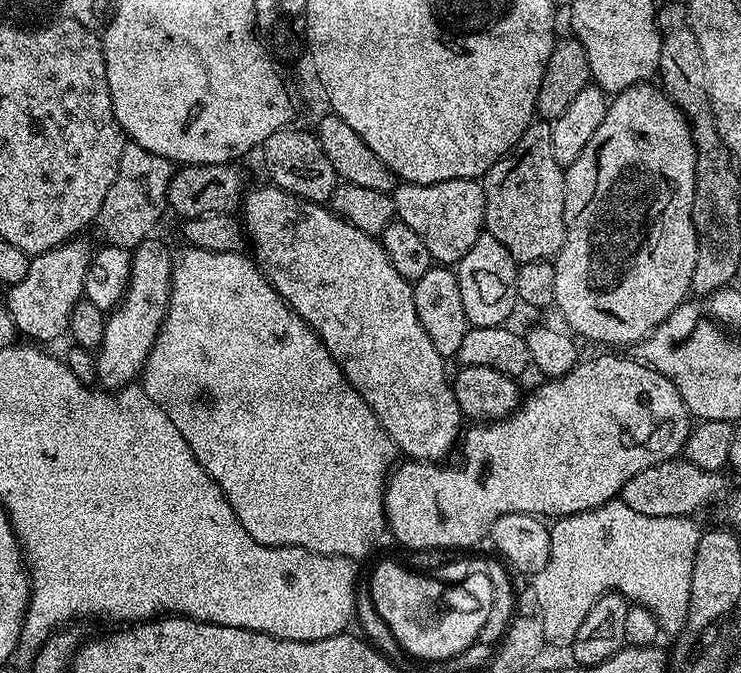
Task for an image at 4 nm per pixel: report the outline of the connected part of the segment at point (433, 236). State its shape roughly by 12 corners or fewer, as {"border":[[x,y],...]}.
{"border":[[477,179],[400,182],[397,219],[435,263],[459,263],[485,229]]}

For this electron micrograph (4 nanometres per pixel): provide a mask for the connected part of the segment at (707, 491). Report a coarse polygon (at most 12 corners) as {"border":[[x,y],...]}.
{"border":[[663,460],[630,478],[619,499],[650,518],[692,516],[725,477]]}

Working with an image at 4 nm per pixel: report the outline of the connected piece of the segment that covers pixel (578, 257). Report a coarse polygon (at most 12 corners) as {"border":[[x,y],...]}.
{"border":[[655,83],[564,173],[554,308],[635,346],[692,292],[696,147]]}

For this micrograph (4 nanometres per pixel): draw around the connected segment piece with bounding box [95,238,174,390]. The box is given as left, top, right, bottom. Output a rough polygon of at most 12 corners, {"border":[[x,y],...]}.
{"border":[[132,252],[122,306],[95,353],[104,390],[143,373],[168,313],[173,253]]}

